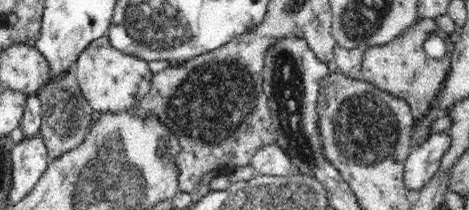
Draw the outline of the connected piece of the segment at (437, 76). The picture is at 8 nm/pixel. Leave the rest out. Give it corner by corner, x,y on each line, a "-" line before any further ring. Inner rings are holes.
418,19
401,37
382,46
371,46
364,50
361,79
399,98
411,108
414,124
420,124
430,112
434,101
442,92
446,77
451,73
453,44
450,34
439,29
434,19
-
429,33
436,33
448,48
441,59
433,59
423,50
423,41

